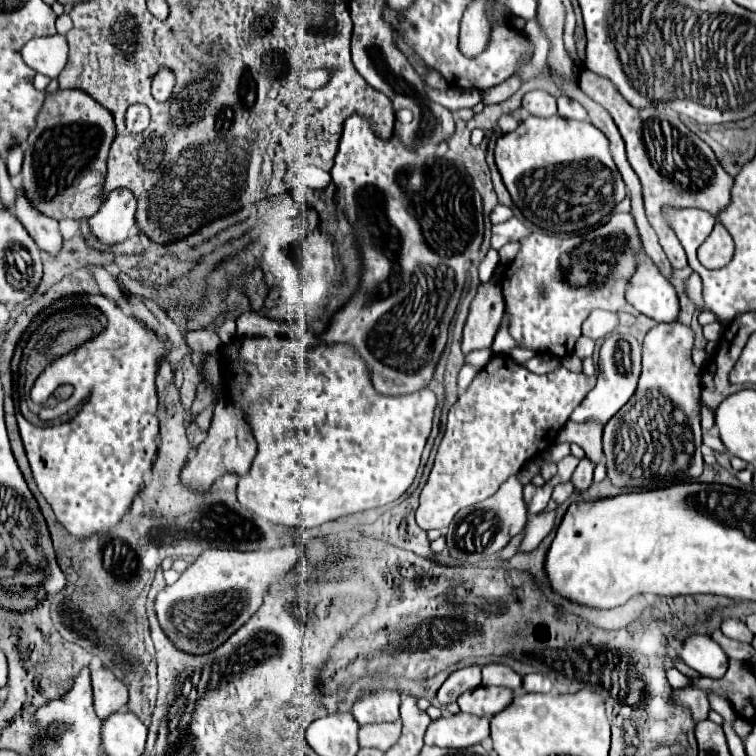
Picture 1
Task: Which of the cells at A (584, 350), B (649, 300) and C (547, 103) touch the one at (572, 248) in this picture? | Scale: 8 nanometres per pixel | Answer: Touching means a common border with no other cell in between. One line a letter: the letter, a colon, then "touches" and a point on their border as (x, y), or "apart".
A: touches (575, 343)
B: touches (630, 276)
C: apart

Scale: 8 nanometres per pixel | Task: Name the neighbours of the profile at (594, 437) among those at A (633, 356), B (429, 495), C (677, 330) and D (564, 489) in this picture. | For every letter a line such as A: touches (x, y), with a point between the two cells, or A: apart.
A: touches (588, 422)
B: touches (560, 429)
C: touches (601, 444)
D: apart

